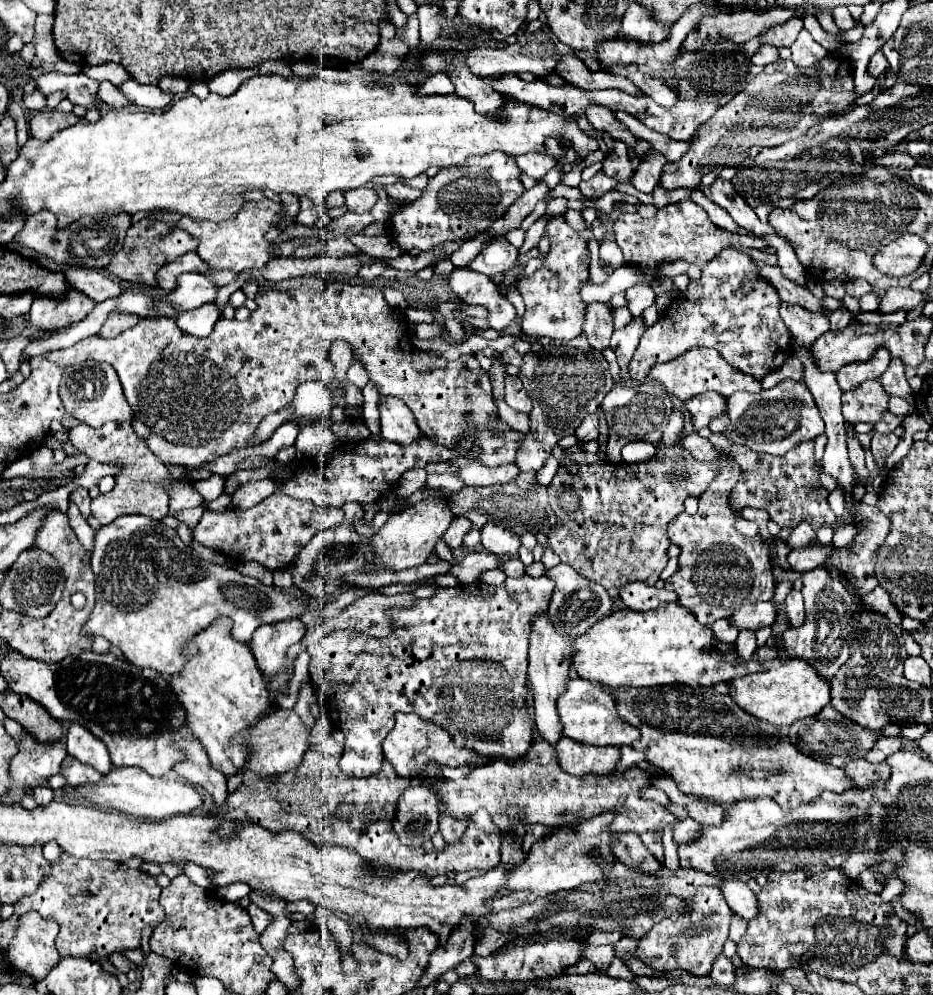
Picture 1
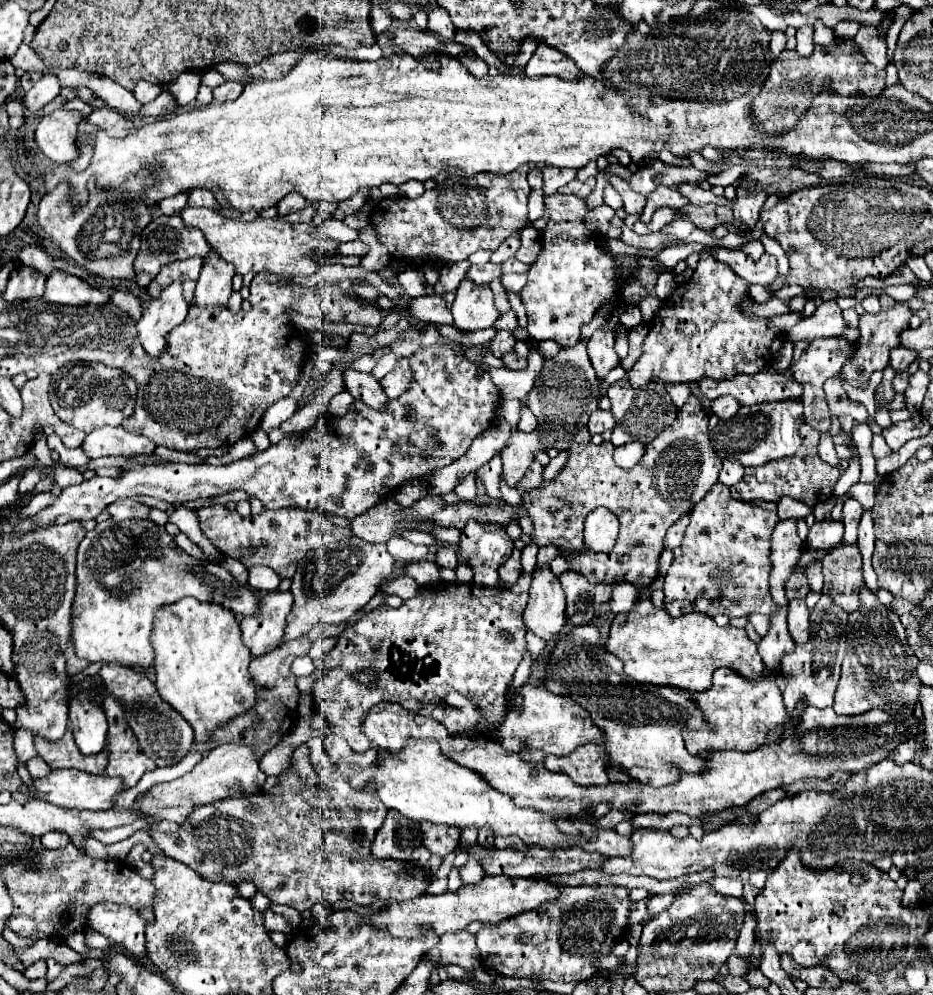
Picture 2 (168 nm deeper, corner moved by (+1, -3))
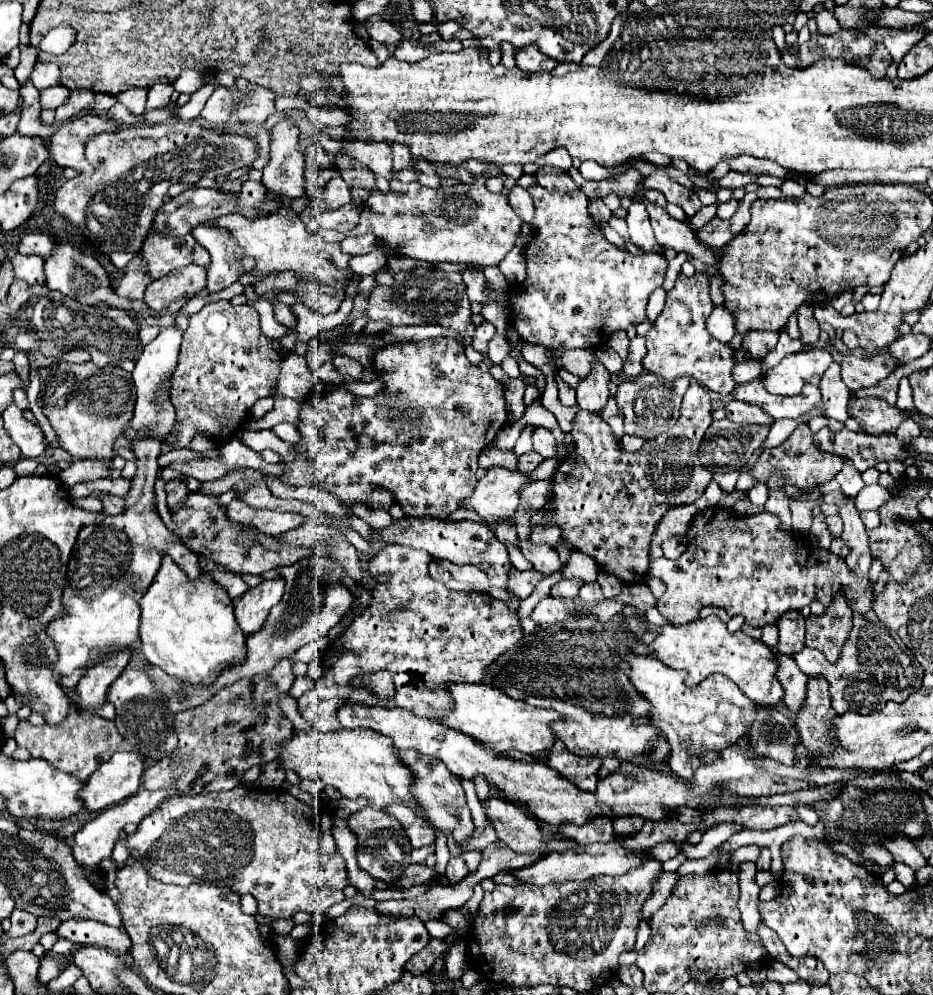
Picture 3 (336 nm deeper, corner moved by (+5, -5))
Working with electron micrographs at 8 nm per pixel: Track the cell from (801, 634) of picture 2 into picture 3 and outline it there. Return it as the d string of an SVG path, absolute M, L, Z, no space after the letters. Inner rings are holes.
M790 610L790 614L782 614L776 626L780 630L780 638L776 646L778 652L792 656L804 648L804 616L798 610Z

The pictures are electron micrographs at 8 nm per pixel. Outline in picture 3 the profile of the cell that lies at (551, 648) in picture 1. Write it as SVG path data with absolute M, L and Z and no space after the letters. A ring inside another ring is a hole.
M528 540L528 542L520 544L520 550L532 562L534 570L540 572L540 574L544 574L544 576L552 576L562 566L562 560L560 560L558 552L552 546L546 546L546 544L536 546L536 544L532 544Z

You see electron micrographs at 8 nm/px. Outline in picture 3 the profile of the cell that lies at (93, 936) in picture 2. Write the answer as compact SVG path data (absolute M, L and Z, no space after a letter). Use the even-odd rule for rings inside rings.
M58 938L58 942L52 946L52 952L56 952L56 954L60 954L60 956L66 956L66 958L68 958L76 948L78 948L76 944L72 944L72 942L64 940L64 938Z

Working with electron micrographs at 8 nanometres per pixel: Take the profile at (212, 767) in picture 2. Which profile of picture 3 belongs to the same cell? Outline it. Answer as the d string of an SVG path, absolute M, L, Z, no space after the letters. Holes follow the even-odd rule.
M170 786L168 790L146 790L146 788L140 788L134 796L130 796L130 798L126 798L124 802L120 802L120 804L116 804L116 806L110 806L110 808L106 808L106 810L102 810L100 814L96 814L92 820L88 820L86 824L84 824L84 828L74 836L74 858L76 858L76 862L80 864L80 866L98 866L98 862L102 860L102 858L108 858L110 854L112 854L112 848L114 848L114 844L116 844L116 840L118 840L118 836L122 834L122 830L124 830L124 826L126 824L140 824L142 822L142 818L146 818L160 802L162 802L162 798L166 798L166 796L172 796L172 794L176 794L176 792L180 792L176 786Z

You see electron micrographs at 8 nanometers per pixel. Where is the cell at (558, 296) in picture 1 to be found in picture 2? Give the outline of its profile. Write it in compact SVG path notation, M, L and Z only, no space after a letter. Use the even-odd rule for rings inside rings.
M572 194L544 196L548 226L542 236L542 250L528 272L528 284L522 290L522 302L528 314L528 332L534 340L554 340L562 346L576 346L580 342L580 328L590 322L598 308L616 302L620 282L626 278L640 280L642 288L652 292L664 268L656 260L612 254L600 246L600 236L586 228L586 202Z

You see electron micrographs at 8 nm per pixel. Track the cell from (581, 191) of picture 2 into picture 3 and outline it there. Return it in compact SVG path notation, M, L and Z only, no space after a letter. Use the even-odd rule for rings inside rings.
M542 166L534 176L536 176L538 184L544 186L546 190L562 190L562 192L576 192L578 190L576 182L570 176L562 174L556 168L550 168L550 166Z

